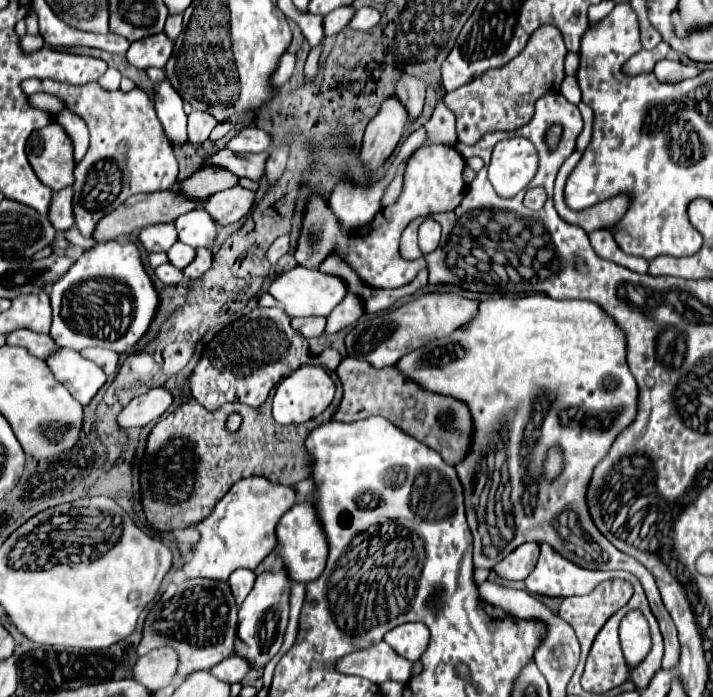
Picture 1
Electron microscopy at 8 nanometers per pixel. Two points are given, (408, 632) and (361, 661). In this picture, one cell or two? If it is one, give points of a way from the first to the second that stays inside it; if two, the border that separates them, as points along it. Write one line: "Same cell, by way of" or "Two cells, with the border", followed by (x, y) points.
Two cells, with the border (384, 640), (395, 653), (398, 653), (406, 660), (412, 661), (414, 664)

